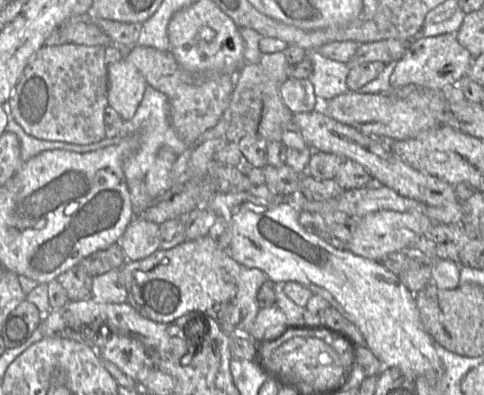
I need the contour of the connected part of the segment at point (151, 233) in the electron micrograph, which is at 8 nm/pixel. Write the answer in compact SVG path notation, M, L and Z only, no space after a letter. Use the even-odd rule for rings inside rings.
M134 216L118 243L126 261L144 259L160 249L159 225Z

